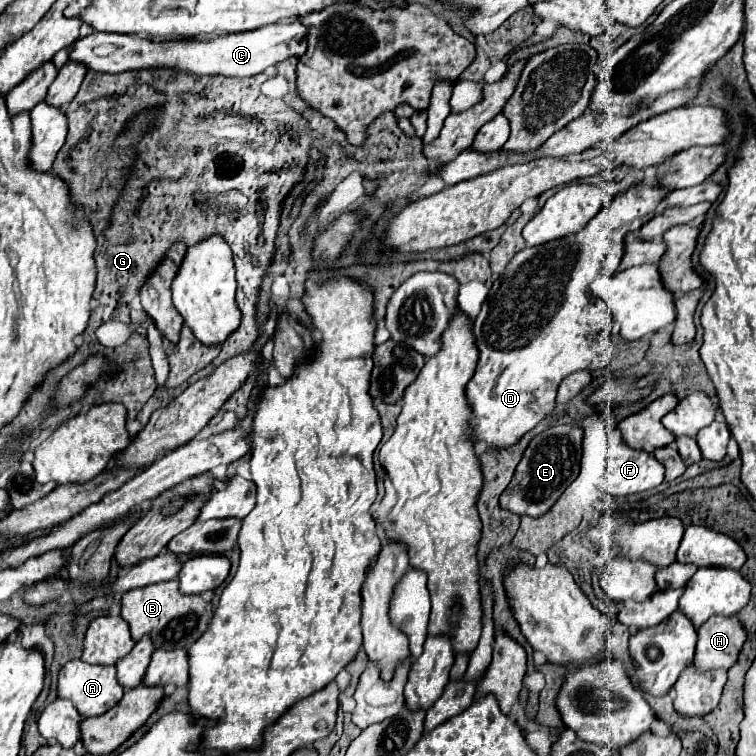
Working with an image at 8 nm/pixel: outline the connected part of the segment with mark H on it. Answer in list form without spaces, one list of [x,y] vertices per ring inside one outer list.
[[[714,616],[698,628],[694,668],[704,674],[712,670],[730,670],[738,660],[746,640],[746,630],[736,616]]]

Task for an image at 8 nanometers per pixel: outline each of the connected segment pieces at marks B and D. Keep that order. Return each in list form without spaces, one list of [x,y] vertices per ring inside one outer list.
[[[176,580],[134,588],[122,596],[122,618],[130,624],[134,642],[138,642],[142,636],[150,636],[156,650],[190,648],[208,630],[212,614],[210,602],[204,602],[200,596],[180,594]]]
[[[636,186],[612,198],[578,234],[558,238],[546,246],[524,248],[506,266],[506,274],[494,280],[480,314],[474,320],[474,338],[480,350],[480,360],[472,380],[466,386],[466,400],[472,410],[472,442],[484,442],[490,450],[504,450],[520,442],[540,420],[556,408],[560,382],[578,370],[602,370],[615,357],[616,344],[612,339],[613,318],[606,302],[598,300],[606,278],[618,272],[624,254],[626,232],[646,224],[668,190],[656,186]]]

